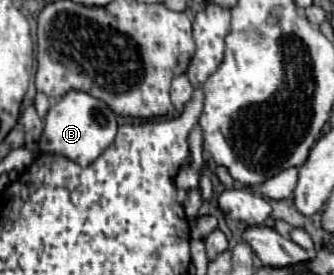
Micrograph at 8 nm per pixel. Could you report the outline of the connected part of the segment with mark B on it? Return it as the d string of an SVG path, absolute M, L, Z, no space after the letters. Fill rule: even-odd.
M68 91L46 115L46 127L38 149L42 153L56 153L72 159L74 163L86 167L114 141L116 137L116 115L114 111L100 99L84 93L84 91Z

